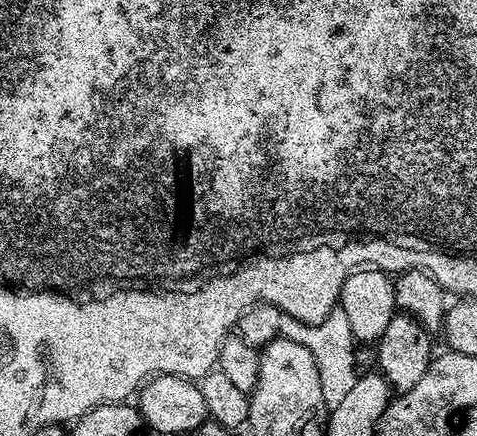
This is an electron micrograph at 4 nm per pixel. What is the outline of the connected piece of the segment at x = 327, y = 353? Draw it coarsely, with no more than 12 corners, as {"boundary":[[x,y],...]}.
{"boundary":[[341,307],[316,325],[283,313],[279,336],[313,355],[324,406],[357,376],[357,342]]}

